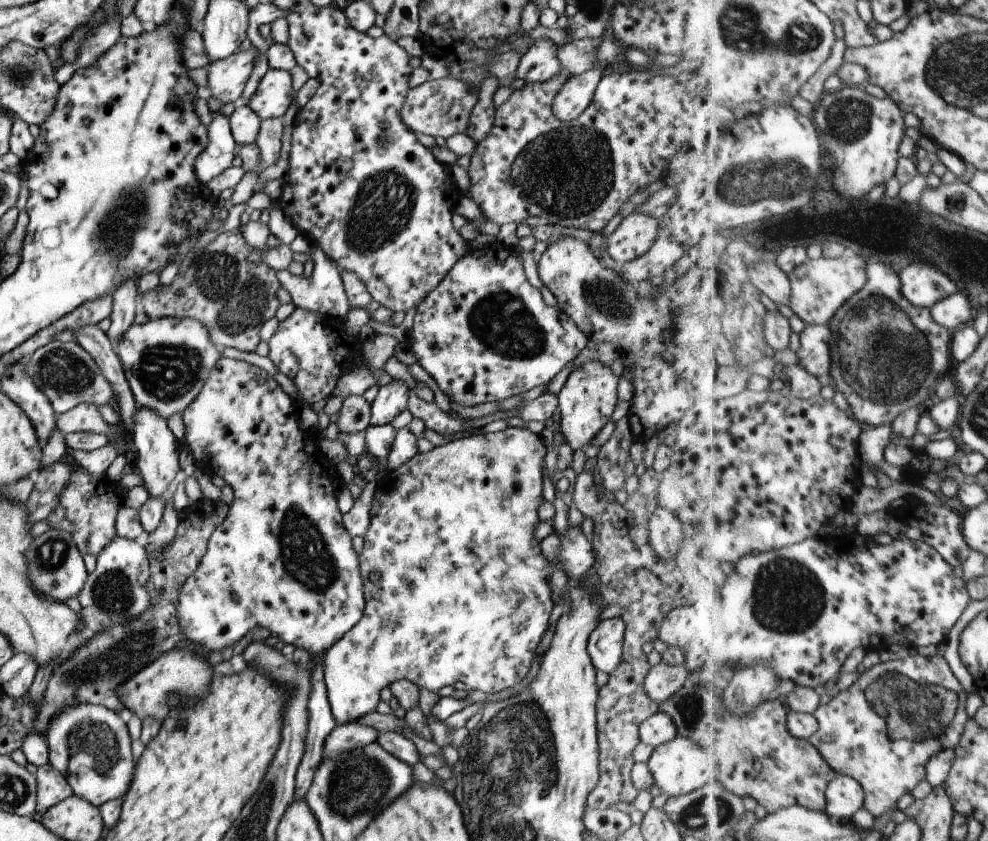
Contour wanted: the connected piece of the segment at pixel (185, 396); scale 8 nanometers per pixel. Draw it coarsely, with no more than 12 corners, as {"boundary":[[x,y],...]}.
{"boundary":[[193,318],[131,324],[116,355],[137,408],[167,420],[220,349]]}

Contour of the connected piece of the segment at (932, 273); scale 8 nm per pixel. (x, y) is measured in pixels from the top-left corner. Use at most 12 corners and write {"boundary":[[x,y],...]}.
{"boundary":[[927,262],[905,264],[903,294],[932,309],[961,292],[949,276]]}

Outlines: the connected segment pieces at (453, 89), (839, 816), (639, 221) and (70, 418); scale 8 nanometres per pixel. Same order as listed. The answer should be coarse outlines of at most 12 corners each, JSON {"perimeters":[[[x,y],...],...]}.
{"perimeters":[[[462,80],[407,91],[400,118],[414,133],[463,133],[477,101]],[[839,775],[825,790],[825,813],[849,822],[864,808],[865,791]],[[633,210],[607,238],[618,266],[643,256],[659,219]],[[79,403],[56,416],[64,434],[109,434],[99,409]]]}

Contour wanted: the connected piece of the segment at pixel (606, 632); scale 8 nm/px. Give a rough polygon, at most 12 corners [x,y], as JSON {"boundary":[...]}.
{"boundary":[[602,619],[586,651],[595,670],[609,674],[619,664],[624,622]]}

